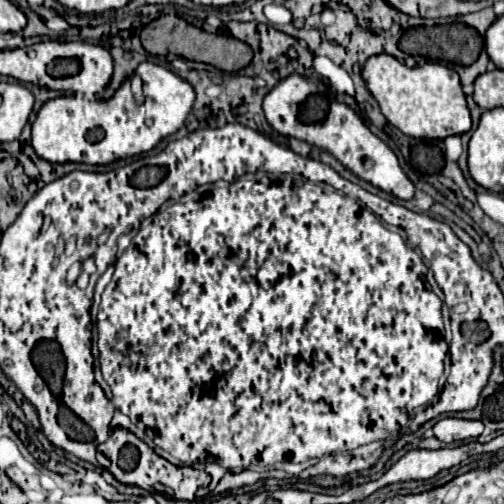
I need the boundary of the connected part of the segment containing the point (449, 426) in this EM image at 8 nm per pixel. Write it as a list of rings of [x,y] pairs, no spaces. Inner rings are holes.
[[[444,417],[434,425],[434,433],[440,441],[444,443],[454,443],[454,441],[466,441],[466,439],[476,439],[484,431],[484,423],[480,421],[466,421],[466,419],[454,419],[454,417]]]

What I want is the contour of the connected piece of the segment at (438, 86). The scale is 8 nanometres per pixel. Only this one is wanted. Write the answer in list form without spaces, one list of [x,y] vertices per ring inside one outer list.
[[[376,55],[366,61],[362,75],[370,93],[380,103],[384,117],[408,137],[432,141],[462,135],[472,129],[472,117],[462,93],[460,77],[440,63],[424,63],[422,67],[408,69],[390,55]]]

